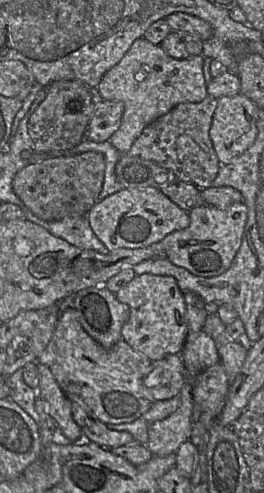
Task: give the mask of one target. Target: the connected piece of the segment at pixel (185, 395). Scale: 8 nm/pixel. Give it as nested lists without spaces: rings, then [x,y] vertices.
[[[185,379],[180,391],[181,401],[178,409],[148,427],[148,441],[145,446],[153,455],[167,456],[175,453],[183,442],[190,440],[194,407],[192,390],[192,381]]]

